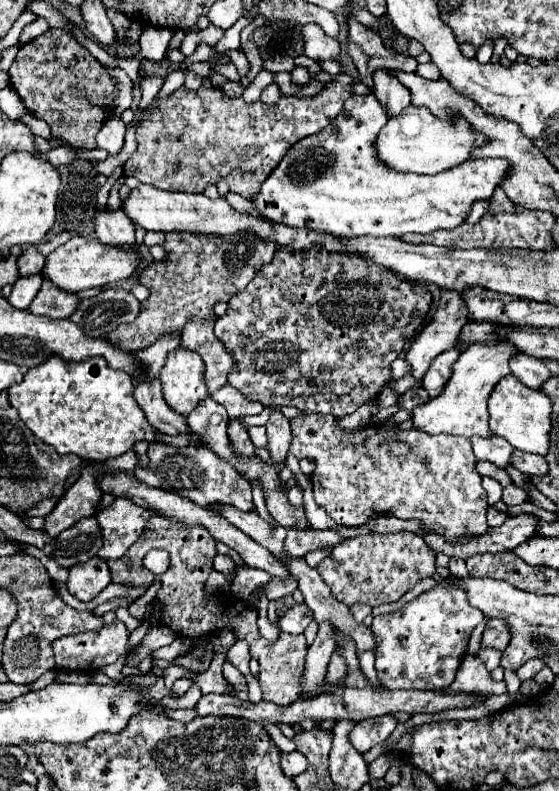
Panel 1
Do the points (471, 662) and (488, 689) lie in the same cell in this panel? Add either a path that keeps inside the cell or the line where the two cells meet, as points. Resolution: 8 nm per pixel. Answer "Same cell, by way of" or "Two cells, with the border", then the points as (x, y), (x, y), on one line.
Same cell, by way of (477, 677)

